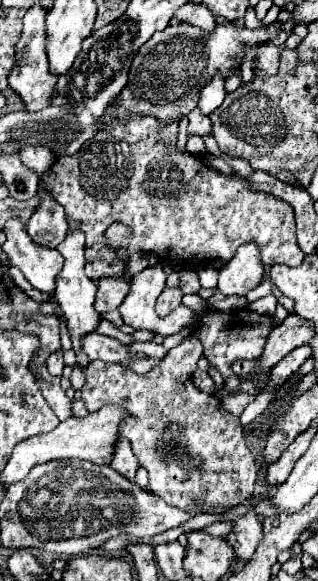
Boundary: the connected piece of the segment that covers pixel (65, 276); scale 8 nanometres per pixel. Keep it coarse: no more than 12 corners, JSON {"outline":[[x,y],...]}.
{"outline":[[70,230],[56,246],[64,268],[56,278],[60,304],[76,352],[90,360],[80,338],[96,332],[98,286],[84,274],[84,234]]}

